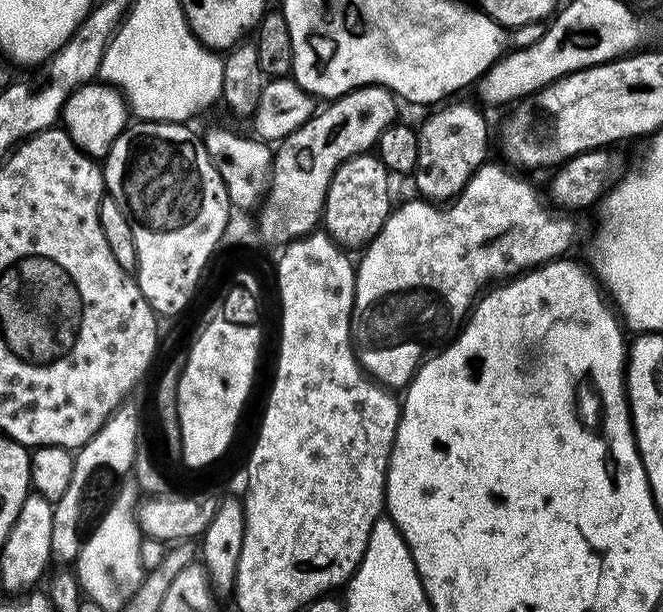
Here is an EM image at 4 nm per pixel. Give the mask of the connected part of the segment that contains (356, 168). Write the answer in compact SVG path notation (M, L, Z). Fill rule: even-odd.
M371 151L346 158L330 178L326 190L322 217L323 231L345 250L363 249L369 240L380 233L386 218L392 213L392 184L387 166Z

